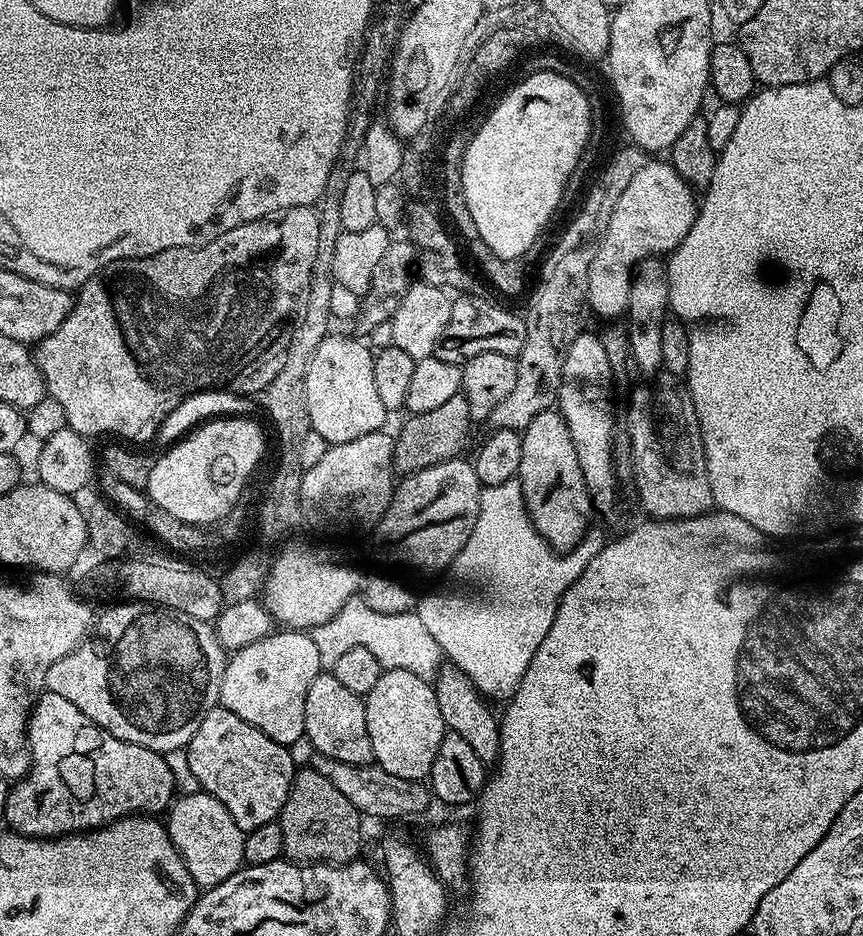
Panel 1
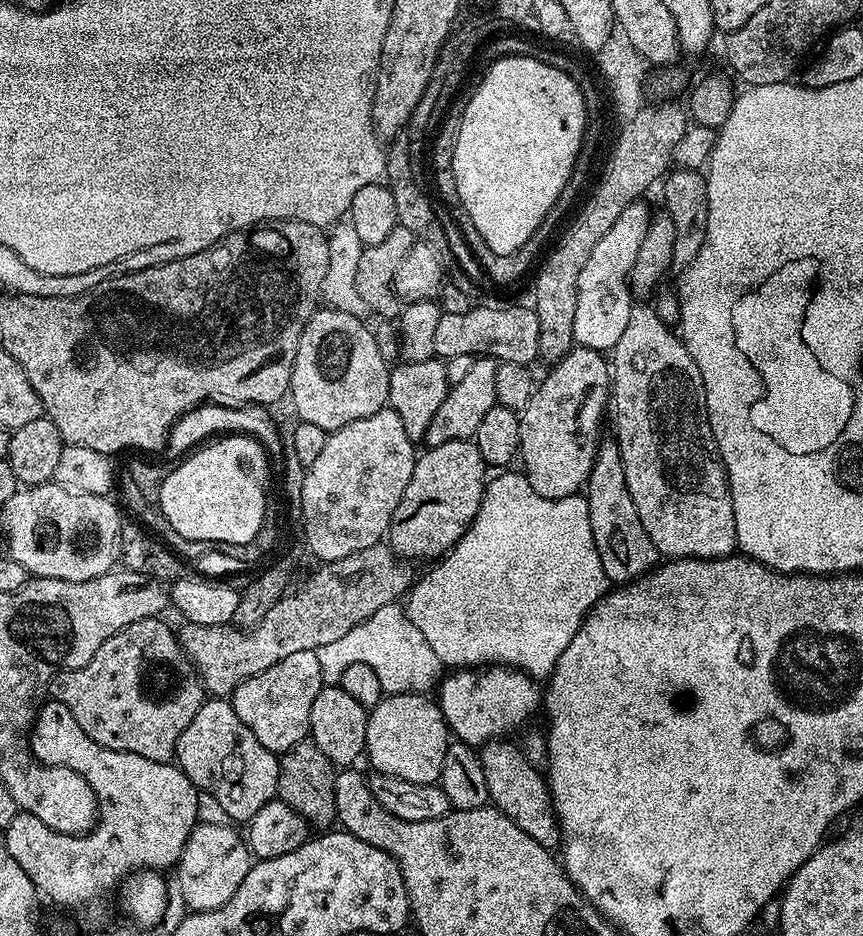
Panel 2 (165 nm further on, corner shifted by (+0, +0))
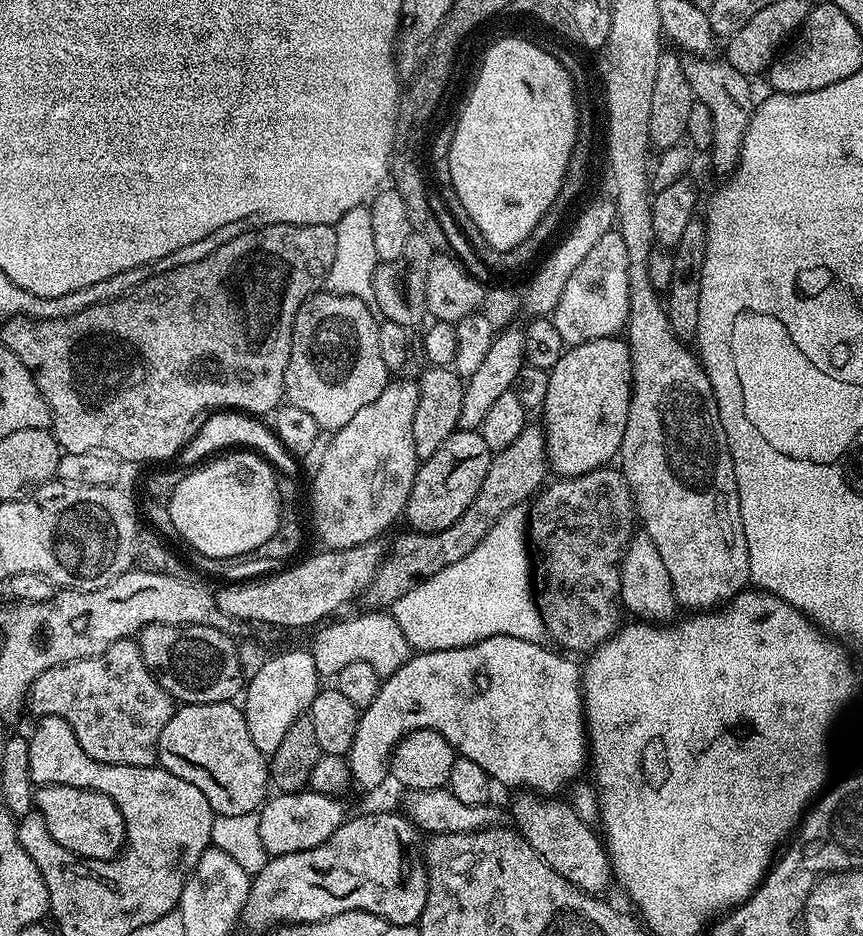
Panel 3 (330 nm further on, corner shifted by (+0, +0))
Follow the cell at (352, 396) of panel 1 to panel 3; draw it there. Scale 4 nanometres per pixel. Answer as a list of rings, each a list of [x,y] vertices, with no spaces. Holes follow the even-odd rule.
[[[321,290],[298,310],[292,327],[292,345],[290,346],[290,362],[286,362],[284,375],[284,394],[287,403],[298,406],[298,410],[306,410],[306,414],[314,417],[314,422],[325,433],[336,432],[362,406],[370,406],[378,394],[390,383],[388,367],[382,363],[378,351],[378,316],[358,298],[350,298],[342,294],[334,294]]]

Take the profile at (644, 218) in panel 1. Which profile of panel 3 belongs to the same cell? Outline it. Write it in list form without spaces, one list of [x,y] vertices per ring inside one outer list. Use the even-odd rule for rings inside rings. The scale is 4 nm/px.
[[[613,230],[599,238],[590,254],[570,274],[554,308],[556,313],[551,313],[550,319],[568,346],[625,331],[628,323],[628,255],[620,231]]]

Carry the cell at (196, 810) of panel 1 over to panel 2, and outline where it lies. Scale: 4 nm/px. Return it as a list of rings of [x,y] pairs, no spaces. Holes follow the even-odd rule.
[[[197,823],[192,829],[192,833],[188,835],[186,846],[180,855],[180,863],[175,865],[174,876],[175,883],[179,884],[182,890],[182,898],[184,899],[185,909],[194,912],[209,912],[218,906],[222,906],[226,902],[230,902],[230,898],[234,898],[234,890],[238,890],[238,886],[242,886],[242,878],[246,878],[249,868],[252,867],[254,860],[250,855],[249,845],[235,832],[231,823],[222,826],[214,826],[213,824]]]

